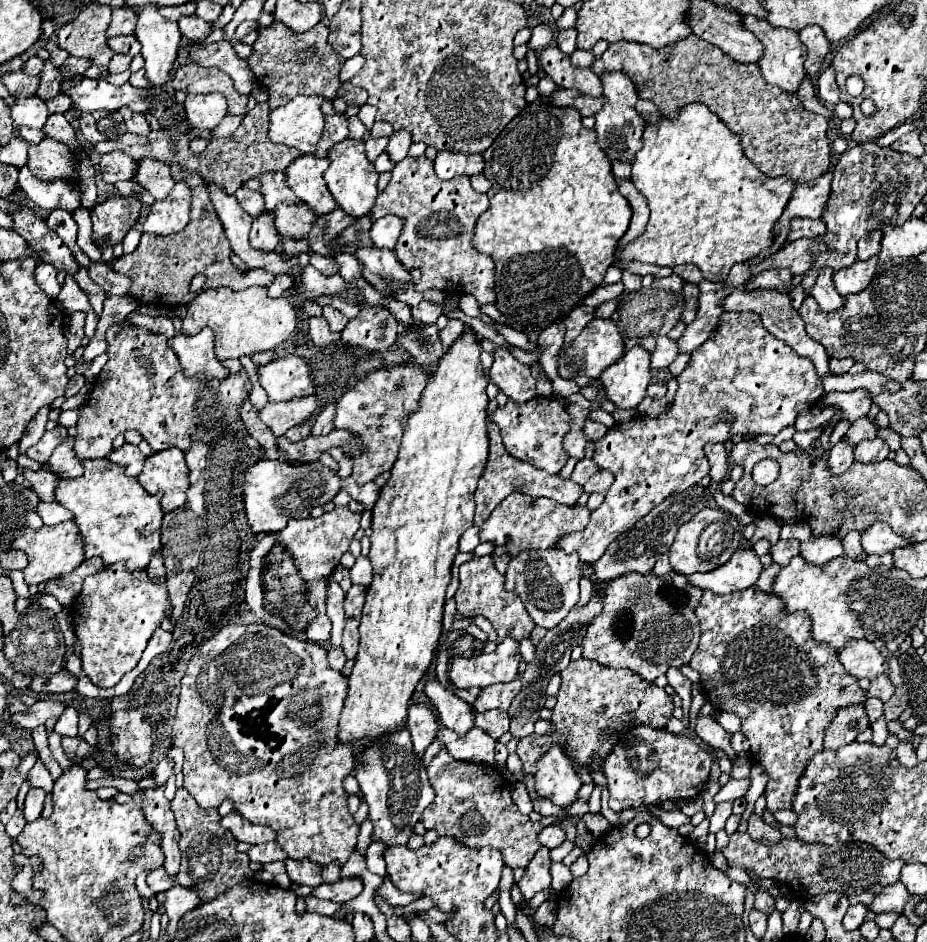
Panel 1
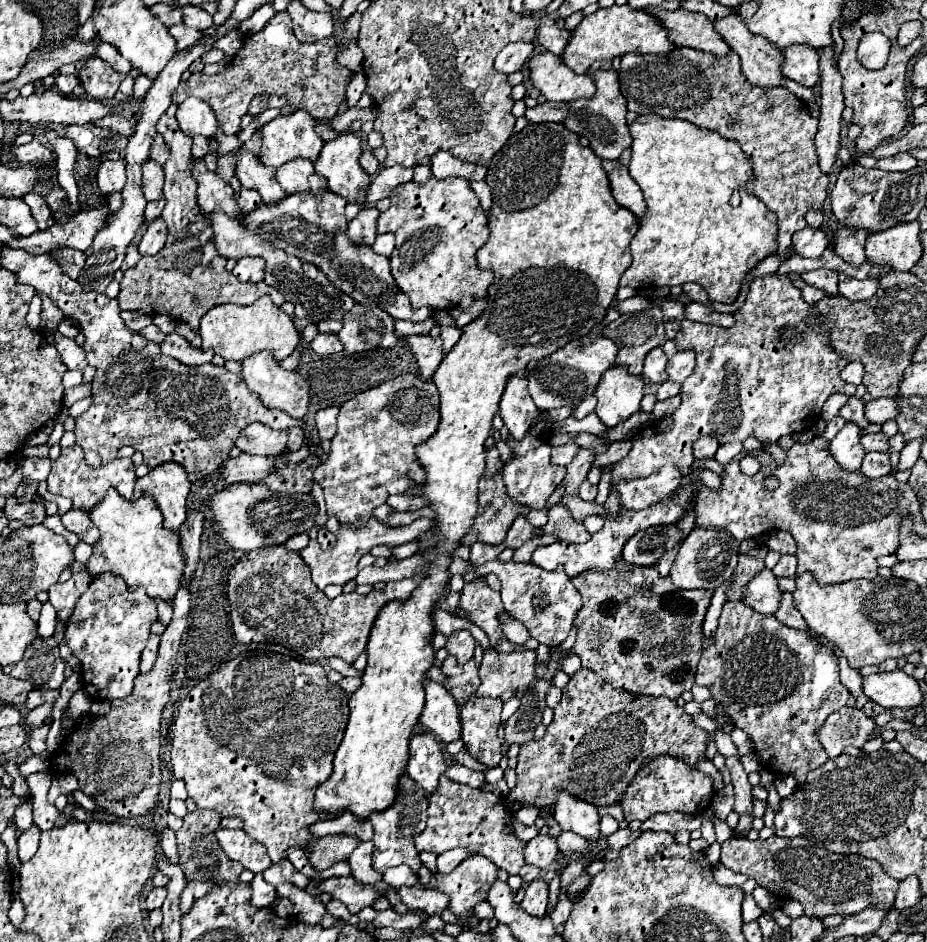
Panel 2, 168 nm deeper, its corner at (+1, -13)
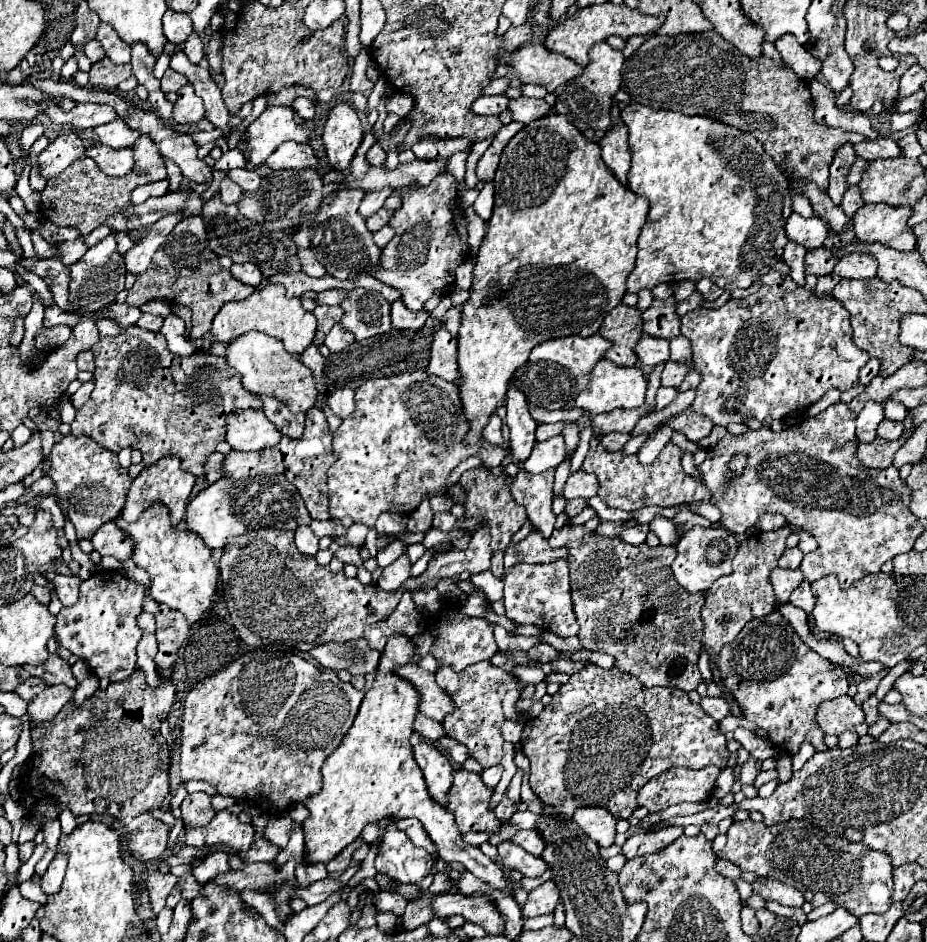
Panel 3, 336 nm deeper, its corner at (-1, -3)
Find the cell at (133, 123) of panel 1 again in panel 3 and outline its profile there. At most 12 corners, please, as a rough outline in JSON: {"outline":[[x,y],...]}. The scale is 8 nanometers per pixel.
{"outline":[[46,105],[56,125],[82,129],[106,125],[118,117],[110,105]]}

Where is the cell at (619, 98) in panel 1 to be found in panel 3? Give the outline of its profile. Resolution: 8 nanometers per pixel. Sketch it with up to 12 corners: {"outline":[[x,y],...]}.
{"outline":[[594,43],[590,63],[554,91],[580,131],[608,131],[624,55]]}

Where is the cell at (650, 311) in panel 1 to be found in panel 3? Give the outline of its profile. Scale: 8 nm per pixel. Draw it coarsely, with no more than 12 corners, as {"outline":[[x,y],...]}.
{"outline":[[636,307],[612,309],[598,333],[612,341],[604,355],[622,367],[636,365],[642,337]]}

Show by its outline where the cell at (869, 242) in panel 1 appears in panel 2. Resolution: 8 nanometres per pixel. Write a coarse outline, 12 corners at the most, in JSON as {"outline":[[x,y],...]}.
{"outline":[[834,225],[830,227],[838,235],[836,253],[860,267],[866,261],[864,243],[866,231],[848,231]]}

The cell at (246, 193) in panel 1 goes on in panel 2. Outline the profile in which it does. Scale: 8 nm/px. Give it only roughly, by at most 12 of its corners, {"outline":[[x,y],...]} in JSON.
{"outline":[[252,189],[236,193],[236,201],[244,213],[262,205],[260,195]]}

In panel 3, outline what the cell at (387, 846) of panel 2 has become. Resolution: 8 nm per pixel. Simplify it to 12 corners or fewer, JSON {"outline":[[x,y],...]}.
{"outline":[[386,821],[378,873],[406,885],[434,867],[396,821]]}

